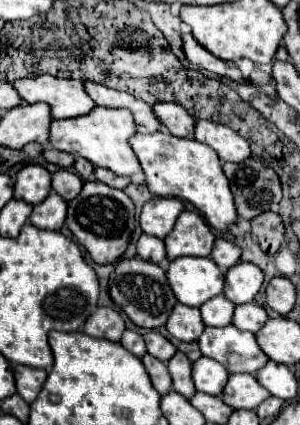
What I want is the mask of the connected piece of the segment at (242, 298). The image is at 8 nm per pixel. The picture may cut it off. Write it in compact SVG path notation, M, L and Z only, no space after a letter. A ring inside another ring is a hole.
M239 262L225 272L223 294L233 304L247 304L253 302L261 286L263 286L261 268L249 262Z

